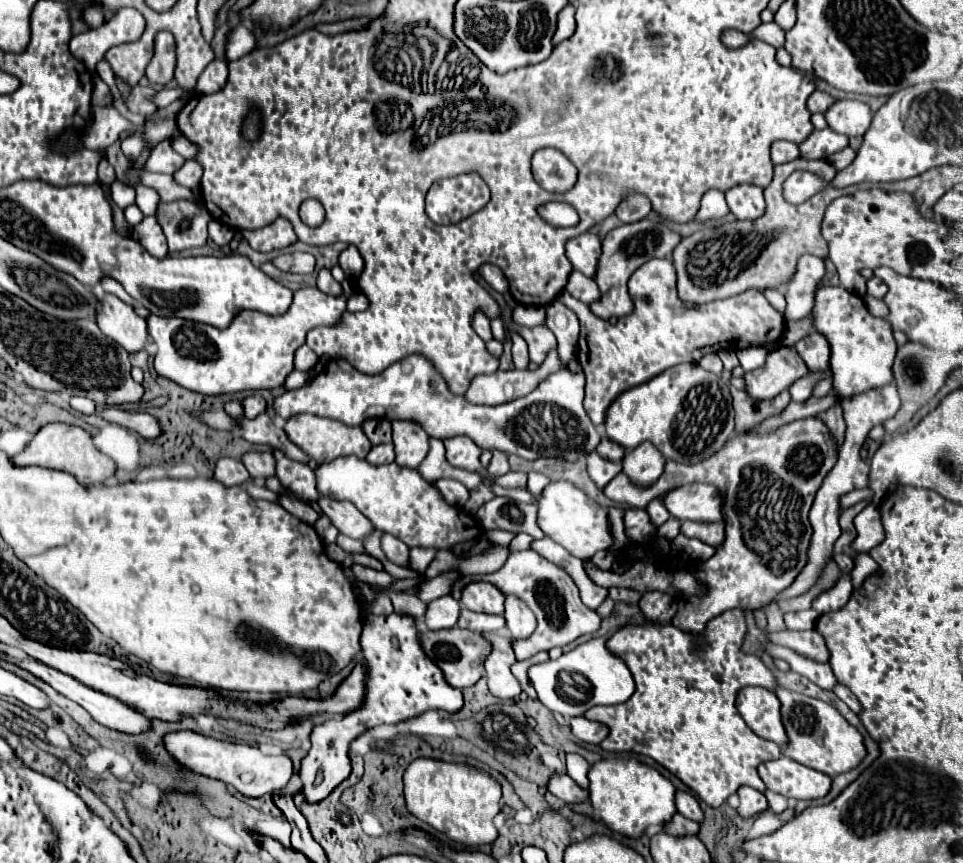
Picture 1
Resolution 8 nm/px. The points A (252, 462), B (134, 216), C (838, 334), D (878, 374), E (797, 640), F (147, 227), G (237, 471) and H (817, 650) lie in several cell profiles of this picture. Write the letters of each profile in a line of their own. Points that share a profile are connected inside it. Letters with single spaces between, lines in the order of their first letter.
A
B
C D
E H
F
G

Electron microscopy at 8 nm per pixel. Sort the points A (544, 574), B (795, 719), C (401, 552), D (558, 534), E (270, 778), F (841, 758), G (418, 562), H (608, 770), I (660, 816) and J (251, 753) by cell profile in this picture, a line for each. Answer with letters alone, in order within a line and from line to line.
A
B F
C
D
E J
G
H I

